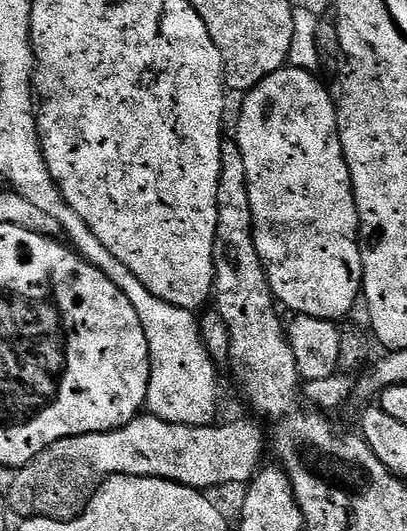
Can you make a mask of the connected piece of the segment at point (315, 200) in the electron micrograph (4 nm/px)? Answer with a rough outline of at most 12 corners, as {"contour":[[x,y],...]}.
{"contour":[[309,71],[246,91],[237,141],[280,307],[363,289],[337,102]]}

